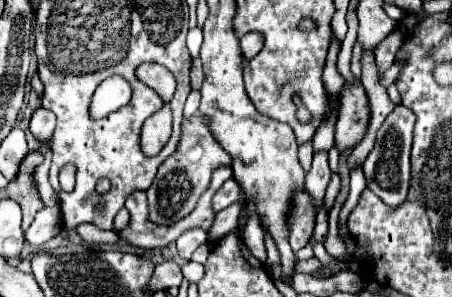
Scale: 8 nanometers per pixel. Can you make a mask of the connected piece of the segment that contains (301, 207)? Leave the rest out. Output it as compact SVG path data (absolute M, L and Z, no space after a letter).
M300 191L300 195L296 195L296 207L292 207L292 215L288 215L288 241L294 253L298 253L312 237L314 221L316 211L308 199L308 191Z

